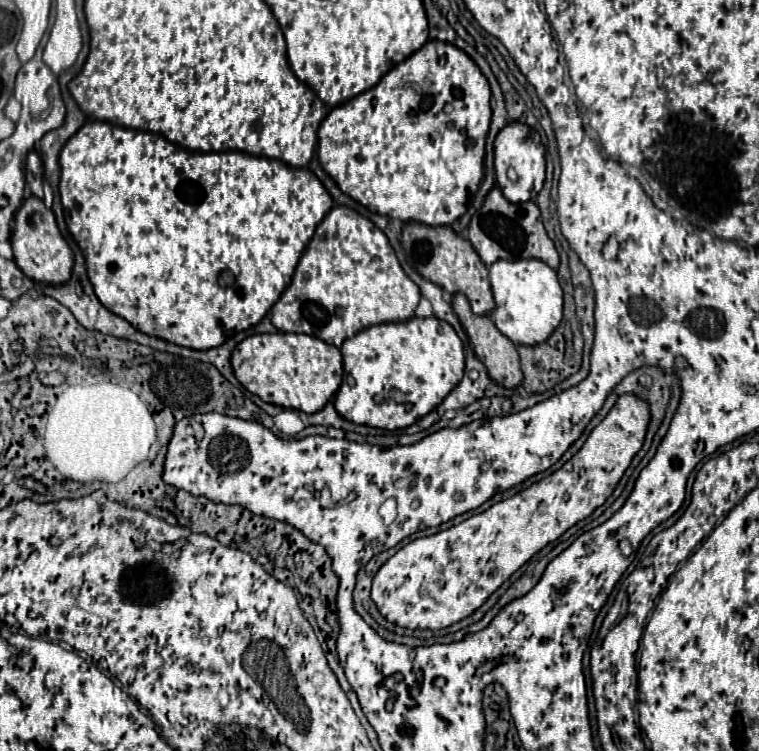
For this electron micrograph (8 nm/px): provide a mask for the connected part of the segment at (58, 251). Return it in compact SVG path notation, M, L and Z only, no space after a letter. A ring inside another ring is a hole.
M35 195L25 199L23 205L15 213L13 231L11 231L11 247L13 247L13 259L15 259L17 267L29 279L59 285L71 277L71 267L73 267L71 249L59 233L53 211L47 209L41 199L35 199Z

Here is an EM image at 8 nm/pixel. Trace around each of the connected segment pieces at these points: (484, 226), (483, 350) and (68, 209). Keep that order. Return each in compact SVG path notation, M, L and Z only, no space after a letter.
M493 187L487 193L483 207L471 217L469 241L473 243L475 251L479 253L479 257L483 259L483 263L487 267L491 263L495 263L497 259L517 261L517 259L529 259L529 257L537 257L553 269L557 269L557 265L559 265L559 253L557 253L553 241L549 239L543 223L541 223L537 203L535 201L511 203L503 197L499 187Z
M457 293L457 295L453 297L453 303L451 303L451 305L453 305L453 311L457 313L461 325L465 327L465 331L467 331L471 343L473 343L473 349L475 349L479 361L487 367L489 377L491 377L493 381L497 381L499 385L507 387L507 389L517 387L517 385L523 381L523 371L521 371L521 367L519 367L519 355L517 355L517 349L515 349L515 343L509 341L509 339L495 327L495 323L493 323L487 315L475 315L475 313L471 311L469 301L467 301L465 295Z
M87 121L61 149L59 155L61 165L61 203L65 209L67 229L71 231L73 239L77 241L79 249L83 251L87 275L93 283L95 295L99 301L115 315L127 319L135 329L165 339L175 345L183 345L189 349L213 349L219 347L231 337L233 333L245 331L257 325L267 311L275 305L279 295L291 283L291 275L295 273L297 261L309 243L315 227L321 223L323 215L333 207L331 195L325 191L323 183L311 173L309 169L289 167L283 161L255 157L241 151L225 151L225 153L199 153L199 151L185 151L175 143L163 139L163 135L155 135L149 131L135 131L127 127L117 127L105 121Z

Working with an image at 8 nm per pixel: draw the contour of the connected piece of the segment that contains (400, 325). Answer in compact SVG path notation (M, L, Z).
M411 317L397 323L381 323L359 331L355 337L345 339L343 353L343 383L335 393L335 409L347 421L359 425L371 425L379 429L403 429L415 423L419 417L433 411L449 391L461 381L465 369L463 343L449 323L435 317Z

